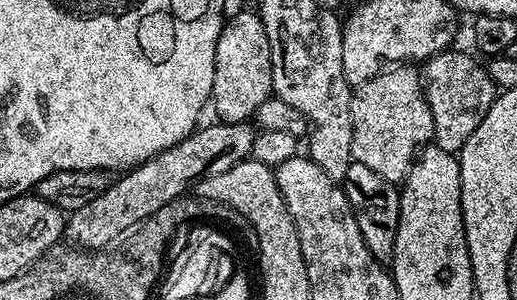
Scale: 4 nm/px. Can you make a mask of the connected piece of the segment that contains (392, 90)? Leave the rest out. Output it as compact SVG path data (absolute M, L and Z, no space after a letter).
M393 65L353 91L351 153L354 163L367 165L383 181L404 184L418 151L433 139L433 118L427 105L423 75L413 65Z

